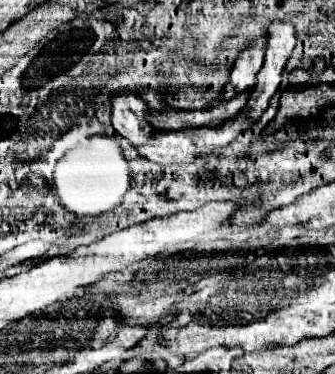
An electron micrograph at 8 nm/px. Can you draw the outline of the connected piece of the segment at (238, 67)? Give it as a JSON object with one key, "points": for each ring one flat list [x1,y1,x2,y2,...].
{"points":[[260,37,256,41,250,41,248,47,244,51,240,51,240,55,234,61,232,75,230,75,232,81,230,81,230,85,226,85,222,101,232,99,236,95,236,91,230,91,232,85,240,85,240,89,244,91,248,85,252,85,256,81,256,73,260,71,262,59,264,59,264,49,266,49,266,37]]}

